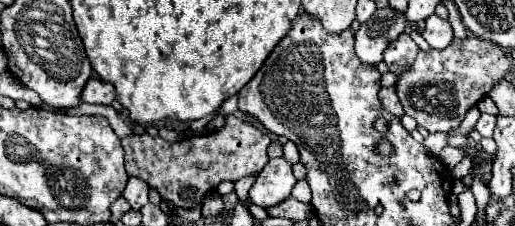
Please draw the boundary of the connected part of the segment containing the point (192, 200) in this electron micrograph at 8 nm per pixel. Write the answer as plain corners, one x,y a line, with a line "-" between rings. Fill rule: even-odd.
236,116
226,118
226,126
218,132
192,135
182,138
174,144
164,142
160,136
150,134
132,134
122,138
122,148
126,152
126,172
128,176
142,178
150,188
158,190
160,198
172,202
174,206
194,208
202,204
204,196
218,188
224,180
240,180
244,176
256,174
268,162
266,148
270,136
258,130
256,126
242,122

